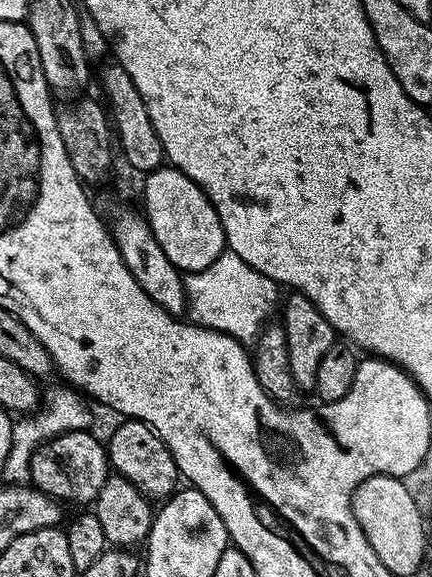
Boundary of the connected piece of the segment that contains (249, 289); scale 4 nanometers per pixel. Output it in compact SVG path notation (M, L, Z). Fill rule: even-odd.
M229 249L224 250L206 269L183 274L182 284L186 290L189 322L224 333L243 345L253 344L257 340L267 326L266 318L273 311L275 314L280 303L279 284L252 269L244 257L236 257L236 253Z

